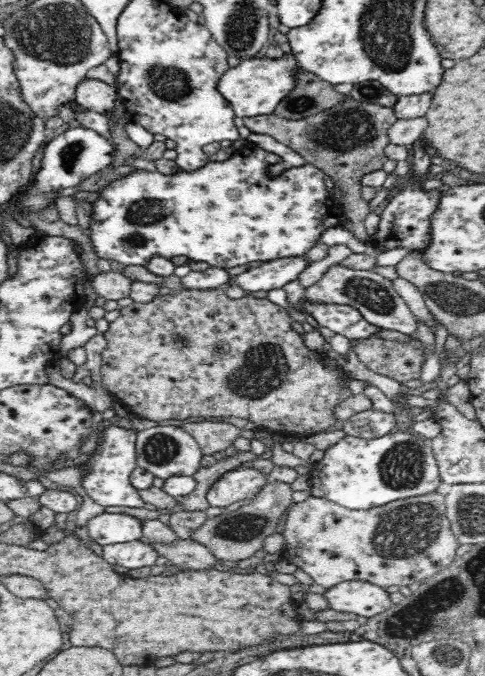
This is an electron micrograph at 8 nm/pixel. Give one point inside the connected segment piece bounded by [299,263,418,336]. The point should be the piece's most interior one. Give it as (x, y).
(374, 296)

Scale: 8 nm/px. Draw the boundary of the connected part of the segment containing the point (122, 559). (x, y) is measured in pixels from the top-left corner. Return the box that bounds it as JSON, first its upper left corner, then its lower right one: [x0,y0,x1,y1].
[102,539,159,571]

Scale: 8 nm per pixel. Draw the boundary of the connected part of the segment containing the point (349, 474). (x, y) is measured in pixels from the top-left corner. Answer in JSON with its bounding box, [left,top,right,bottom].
[308,430,441,510]

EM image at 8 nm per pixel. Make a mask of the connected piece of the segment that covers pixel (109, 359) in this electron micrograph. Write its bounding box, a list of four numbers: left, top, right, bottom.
[101,289,352,438]

